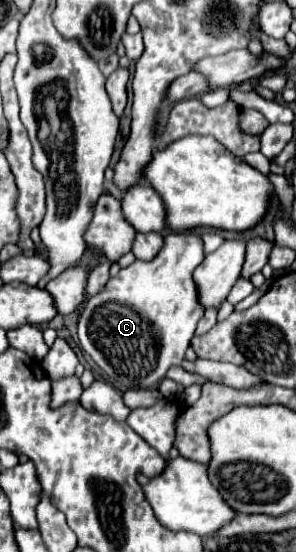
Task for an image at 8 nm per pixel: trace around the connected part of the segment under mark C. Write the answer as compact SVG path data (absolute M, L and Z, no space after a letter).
M166 234L164 248L154 260L136 260L128 268L122 268L118 276L108 280L106 288L100 294L90 298L78 322L80 346L114 384L118 384L120 388L154 388L164 380L170 366L182 364L196 324L204 316L204 308L198 302L196 286L192 280L192 272L202 260L204 250L198 234Z

